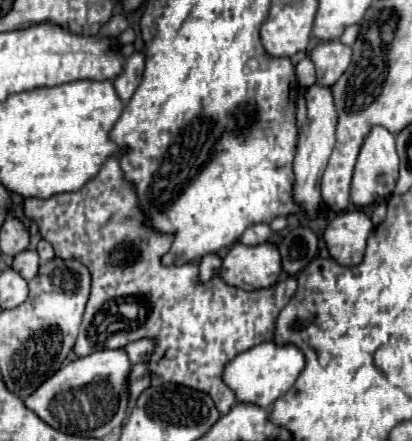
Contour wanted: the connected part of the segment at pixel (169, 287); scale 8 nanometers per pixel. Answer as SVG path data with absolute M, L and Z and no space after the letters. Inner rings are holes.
M115 156L107 158L95 178L91 178L81 190L57 194L47 200L25 198L23 212L27 218L37 222L41 236L55 248L55 256L61 260L79 260L91 272L91 296L83 314L83 322L79 328L79 336L75 342L75 356L83 358L95 352L97 348L121 348L133 340L153 336L159 346L159 366L149 366L153 386L159 384L181 384L205 394L211 394L217 410L227 414L235 402L235 394L223 384L221 372L223 366L235 358L237 354L273 338L273 322L279 310L289 302L297 288L297 280L293 276L277 282L271 288L261 290L241 290L225 284L219 276L213 276L207 284L197 284L197 264L183 266L161 266L159 258L169 250L171 236L157 234L147 228L145 216L137 208L137 196L133 186L123 178L119 162Z

